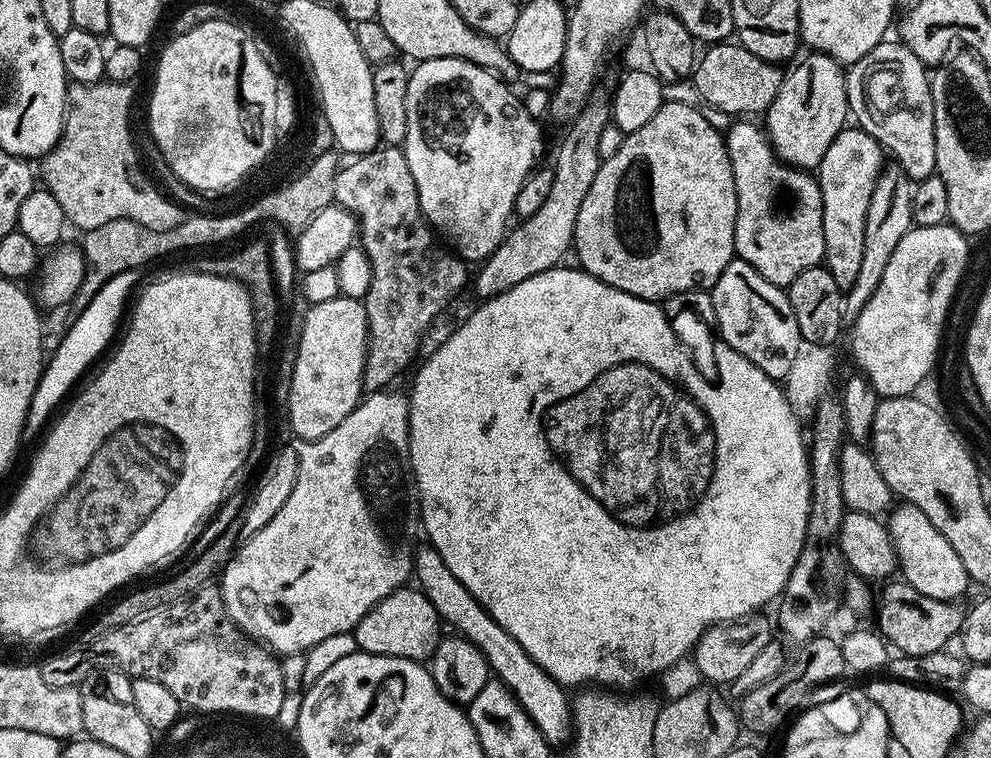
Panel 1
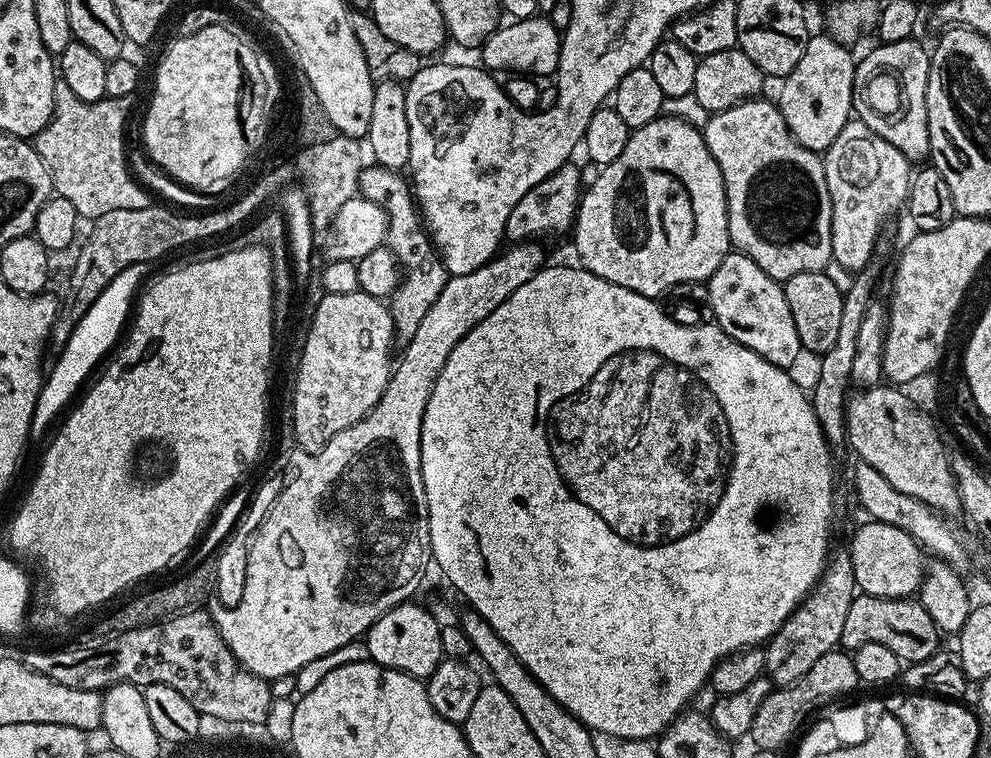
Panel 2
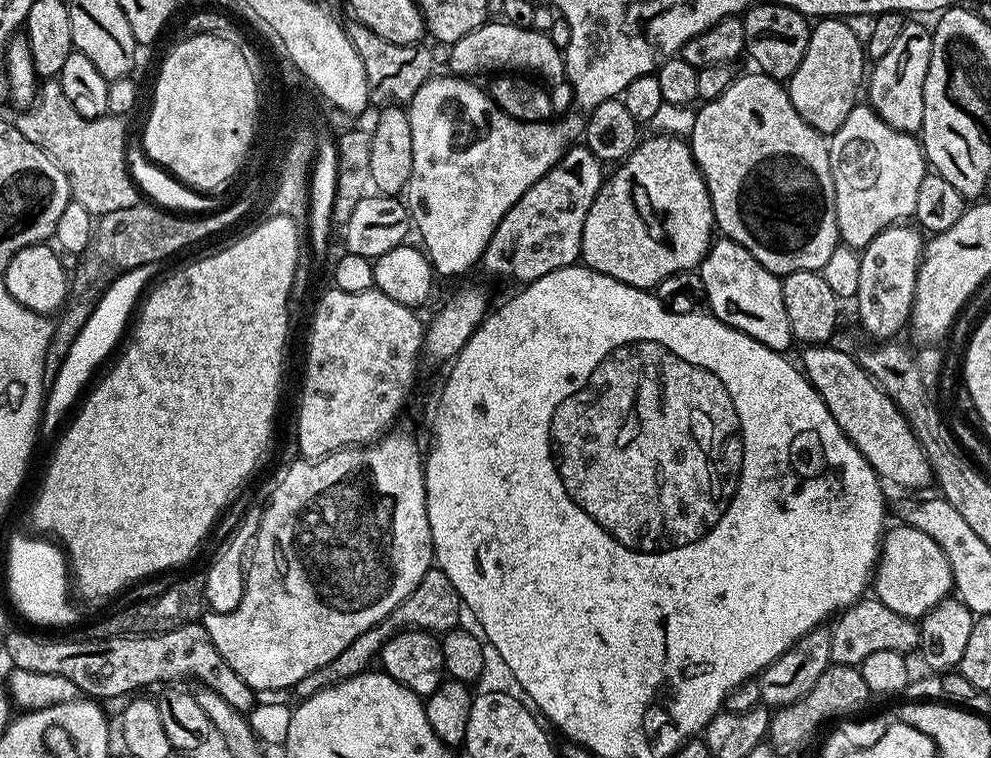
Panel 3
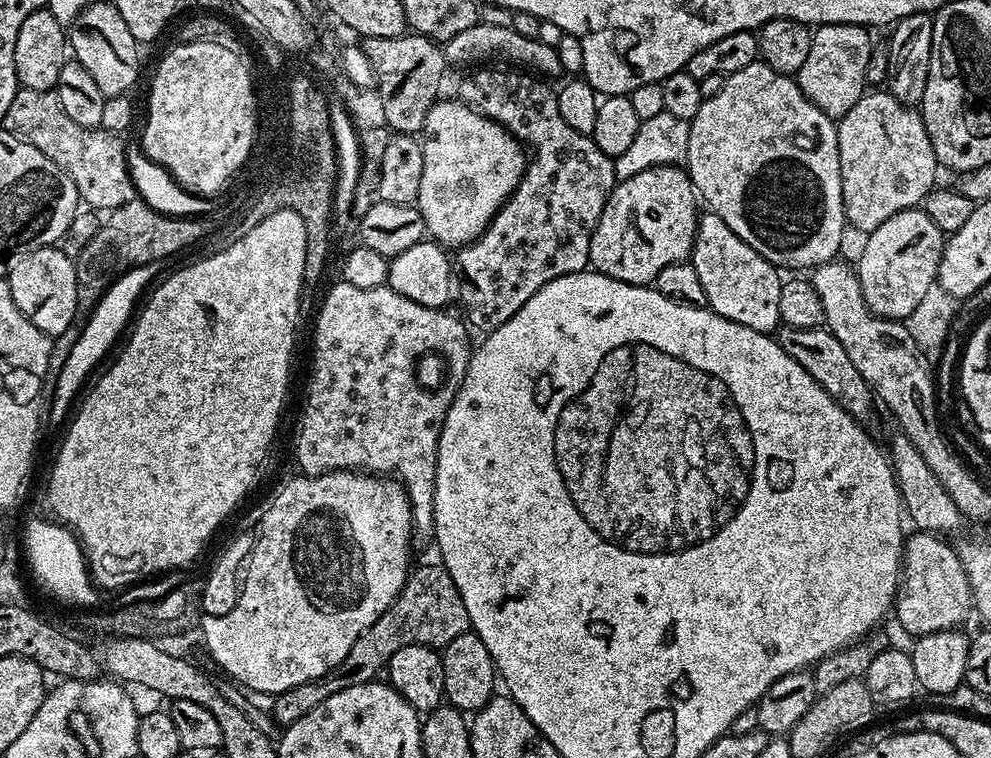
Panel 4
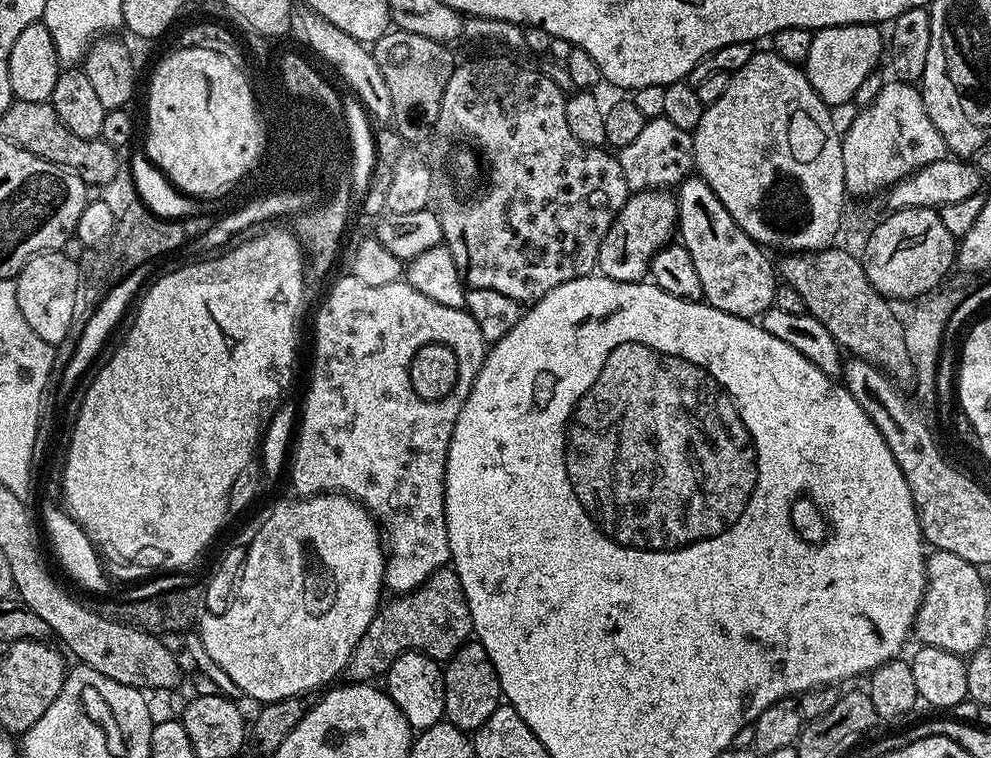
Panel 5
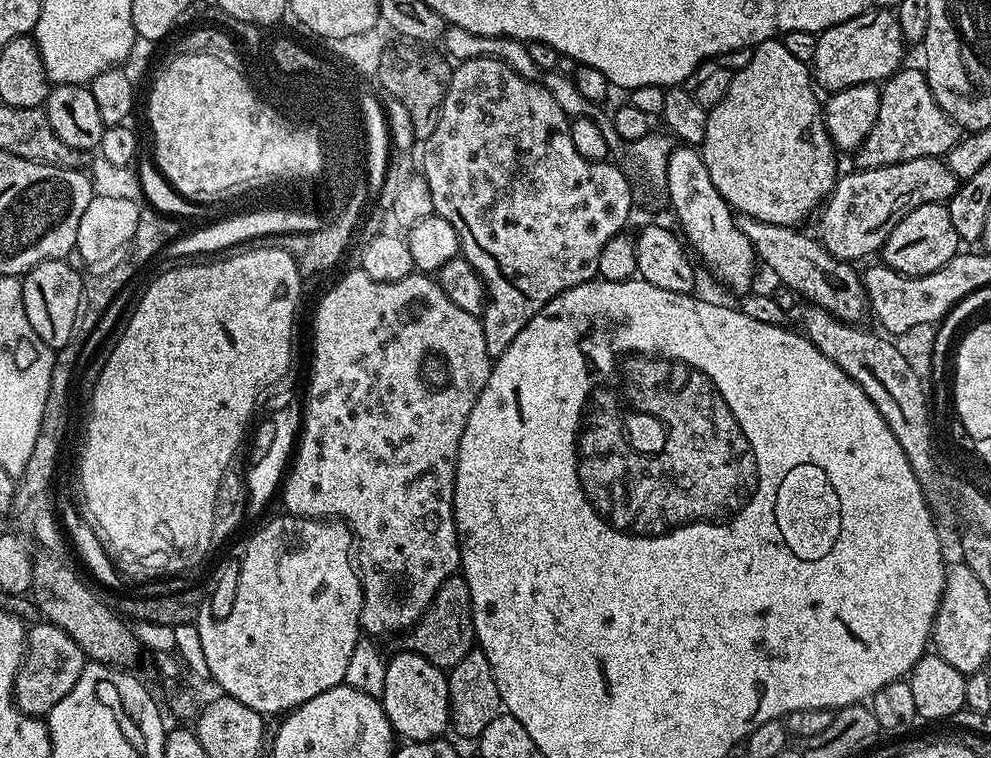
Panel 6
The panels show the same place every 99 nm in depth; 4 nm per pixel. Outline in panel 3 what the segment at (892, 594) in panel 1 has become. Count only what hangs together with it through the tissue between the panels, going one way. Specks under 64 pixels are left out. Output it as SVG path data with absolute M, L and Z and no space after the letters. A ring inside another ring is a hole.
M866 596L845 609L831 627L830 654L832 664L859 666L877 650L894 650L905 654L917 651L920 643L919 627L911 620L894 613L888 606L872 596Z

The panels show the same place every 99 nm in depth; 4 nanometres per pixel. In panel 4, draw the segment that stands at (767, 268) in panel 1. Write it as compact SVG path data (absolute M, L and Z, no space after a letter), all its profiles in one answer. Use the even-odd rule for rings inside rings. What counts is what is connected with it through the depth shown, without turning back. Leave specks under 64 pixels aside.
M757 62L744 69L738 70L734 74L724 77L724 85L713 97L704 99L698 114L690 121L689 126L689 150L686 161L686 171L689 178L692 179L692 185L696 188L699 199L708 203L707 207L746 246L750 246L762 258L766 258L770 263L775 264L777 269L784 268L805 268L811 270L820 264L827 264L829 260L837 259L836 251L840 248L840 243L844 240L844 228L846 221L844 219L844 199L842 198L842 166L838 158L838 134L836 133L837 121L828 116L814 102L810 102L803 94L799 84L791 75L779 72L763 62Z

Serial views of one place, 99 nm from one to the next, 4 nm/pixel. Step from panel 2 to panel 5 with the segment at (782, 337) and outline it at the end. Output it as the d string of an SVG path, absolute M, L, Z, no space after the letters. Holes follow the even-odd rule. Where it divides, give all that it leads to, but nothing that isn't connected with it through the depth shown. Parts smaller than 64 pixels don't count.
M692 174L681 180L674 195L678 240L686 250L690 250L690 258L694 258L704 300L718 310L726 310L726 314L763 317L764 311L775 305L778 283L773 261L772 264L768 261L769 253L749 238L734 218L730 218L730 210L718 202L718 194L714 194L699 175Z

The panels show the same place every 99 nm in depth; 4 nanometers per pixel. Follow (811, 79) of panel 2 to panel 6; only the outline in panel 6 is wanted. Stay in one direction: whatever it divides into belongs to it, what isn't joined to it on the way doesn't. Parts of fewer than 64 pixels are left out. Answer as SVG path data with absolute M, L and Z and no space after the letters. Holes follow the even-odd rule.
M871 8L869 12L835 24L817 35L816 53L811 62L815 83L821 89L828 88L827 91L833 93L859 84L883 82L899 72L905 63L904 48L906 41L895 11Z

